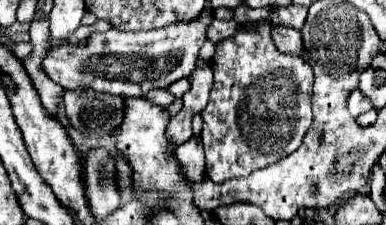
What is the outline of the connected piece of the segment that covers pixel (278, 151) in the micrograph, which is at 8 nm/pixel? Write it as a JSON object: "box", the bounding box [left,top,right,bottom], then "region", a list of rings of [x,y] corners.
{"box":[202,21,314,183],"region":[[[260,21],[244,25],[238,31],[238,37],[224,39],[216,45],[216,53],[212,57],[214,69],[214,87],[210,91],[210,101],[202,111],[204,119],[202,127],[202,143],[206,149],[206,177],[214,183],[224,183],[234,177],[246,177],[256,169],[268,167],[292,151],[296,151],[312,125],[312,83],[314,73],[312,67],[306,65],[304,59],[292,59],[290,55],[280,53],[274,47],[274,39],[270,37],[270,23]]]}

